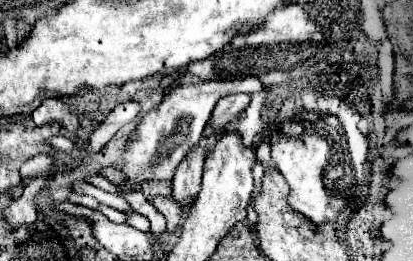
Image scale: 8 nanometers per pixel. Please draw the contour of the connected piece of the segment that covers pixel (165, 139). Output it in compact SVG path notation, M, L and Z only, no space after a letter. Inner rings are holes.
M245 77L235 79L235 83L221 83L221 81L197 81L197 83L183 83L177 87L171 87L163 101L153 107L137 125L137 129L131 133L127 147L119 159L119 169L125 175L125 183L117 185L117 193L123 195L127 191L139 191L141 183L145 181L171 181L177 165L187 155L187 151L199 141L207 121L211 119L211 111L217 103L217 99L229 95L229 93L261 93L265 87L259 83L257 77Z

